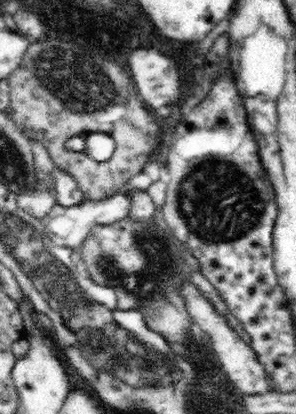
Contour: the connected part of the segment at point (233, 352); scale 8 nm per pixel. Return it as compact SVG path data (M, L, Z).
M187 282L183 284L181 290L187 298L187 308L190 310L191 319L195 322L196 331L207 333L210 336L217 359L221 363L227 378L231 380L234 386L237 386L244 394L253 395L271 392L271 379L267 379L267 375L264 374L264 365L257 360L255 351L251 350L251 345L245 343L243 338L229 326L226 318L217 313L213 304L203 296L201 290L195 284Z

